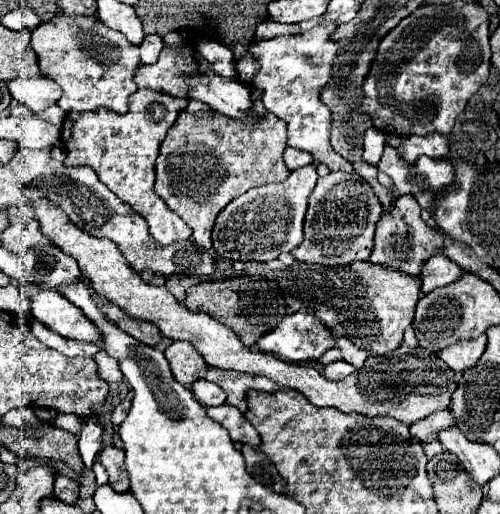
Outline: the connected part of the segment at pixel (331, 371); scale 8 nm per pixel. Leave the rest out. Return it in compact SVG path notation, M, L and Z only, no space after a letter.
M332 362L332 364L326 364L324 366L324 370L322 370L322 374L326 376L326 378L330 378L330 380L342 380L342 378L346 378L348 374L352 374L356 368L352 366L352 364L348 364L348 362Z

